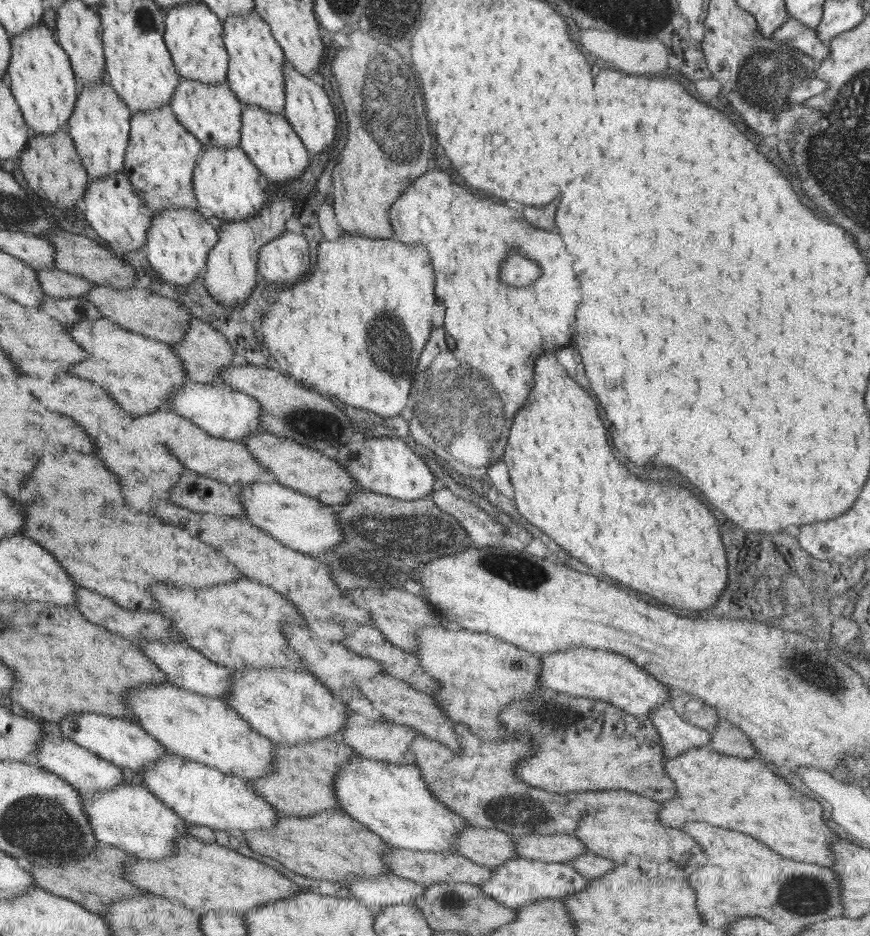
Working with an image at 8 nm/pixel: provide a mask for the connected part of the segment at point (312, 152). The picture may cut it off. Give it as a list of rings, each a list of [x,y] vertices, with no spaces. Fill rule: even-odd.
[[[285,62],[285,117],[293,125],[293,129],[302,138],[307,150],[309,151],[310,161],[312,156],[318,156],[324,152],[334,142],[336,136],[336,116],[330,106],[330,100],[322,86],[316,84],[315,79],[306,78],[292,68],[292,64]]]

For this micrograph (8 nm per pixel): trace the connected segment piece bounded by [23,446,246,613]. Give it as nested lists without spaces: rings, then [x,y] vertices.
[[[58,446],[56,452],[44,454],[40,458],[28,484],[30,488],[38,488],[42,504],[40,506],[26,504],[26,514],[30,514],[30,522],[26,518],[23,536],[33,539],[38,546],[54,554],[78,585],[97,591],[98,594],[113,599],[115,603],[130,611],[162,612],[159,610],[157,600],[152,598],[154,594],[150,590],[159,582],[166,582],[170,586],[178,584],[178,588],[202,589],[203,586],[226,584],[235,578],[246,578],[238,566],[227,561],[220,551],[214,550],[213,546],[199,539],[194,534],[194,530],[188,530],[186,526],[182,528],[170,526],[164,524],[160,518],[146,516],[140,512],[134,514],[132,510],[130,510],[130,524],[128,524],[128,520],[124,520],[126,500],[118,476],[112,474],[98,456],[78,454],[76,450]]]

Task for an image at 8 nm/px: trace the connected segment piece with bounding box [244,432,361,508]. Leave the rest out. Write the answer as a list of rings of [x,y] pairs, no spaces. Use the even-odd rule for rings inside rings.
[[[259,432],[248,437],[244,444],[249,448],[253,457],[270,475],[269,479],[290,487],[295,491],[310,495],[320,502],[333,508],[349,503],[351,493],[360,491],[357,482],[350,478],[348,470],[337,462],[327,452],[317,451],[294,442],[292,439],[276,437],[272,434]]]

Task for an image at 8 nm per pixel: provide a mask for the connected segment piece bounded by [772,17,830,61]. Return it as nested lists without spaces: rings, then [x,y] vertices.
[[[790,17],[786,23],[775,30],[772,34],[775,40],[782,41],[783,44],[798,48],[808,54],[815,61],[824,61],[830,54],[828,43],[822,42],[817,35],[817,30],[804,27],[803,24],[794,17]]]

